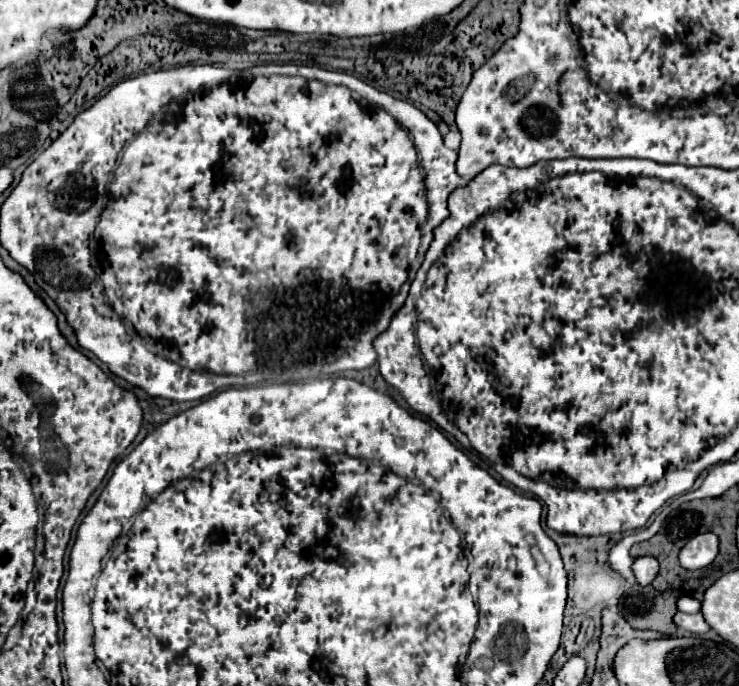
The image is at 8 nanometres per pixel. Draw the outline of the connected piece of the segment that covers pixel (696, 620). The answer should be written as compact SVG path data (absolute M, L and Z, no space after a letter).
M676 613L676 615L674 615L674 623L676 623L680 629L690 631L690 633L696 633L696 635L710 631L710 627L708 627L708 623L704 621L702 613L694 613L694 615Z

